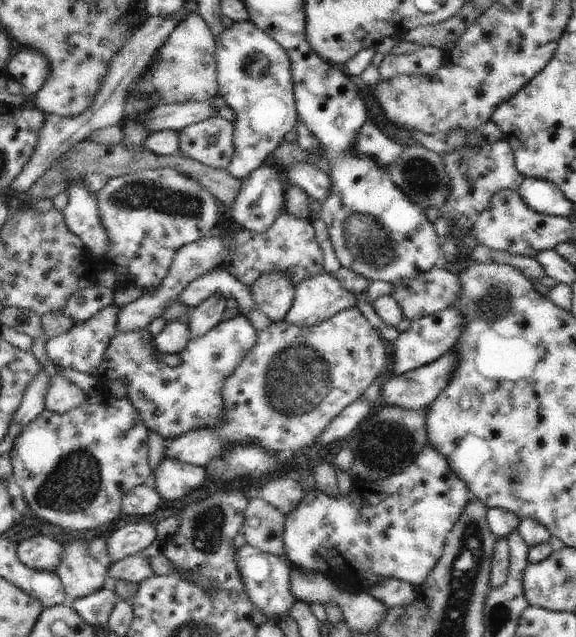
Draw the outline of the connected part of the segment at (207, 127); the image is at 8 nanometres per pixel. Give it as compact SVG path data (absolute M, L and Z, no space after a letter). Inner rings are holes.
M221 115L186 126L178 132L178 152L214 169L226 169L234 153L234 124Z

